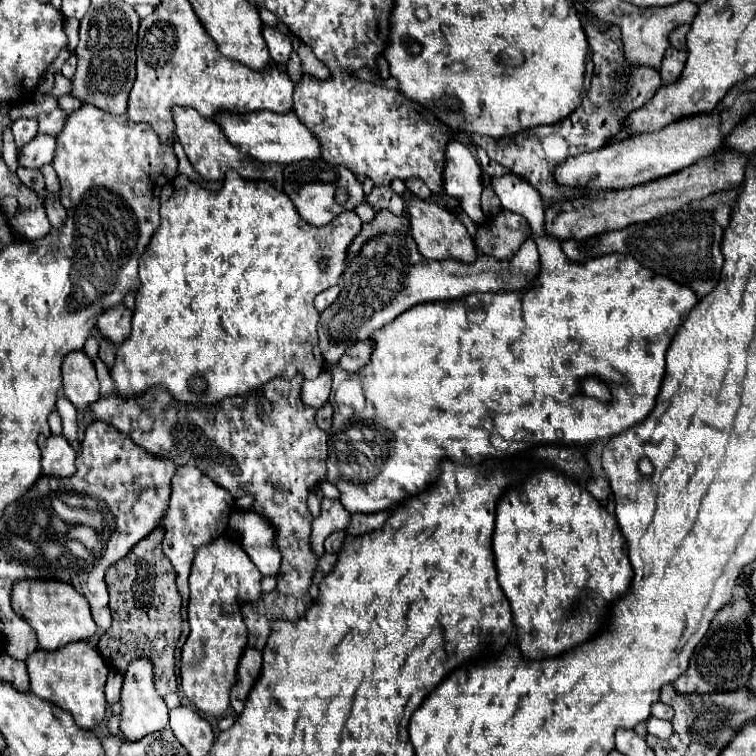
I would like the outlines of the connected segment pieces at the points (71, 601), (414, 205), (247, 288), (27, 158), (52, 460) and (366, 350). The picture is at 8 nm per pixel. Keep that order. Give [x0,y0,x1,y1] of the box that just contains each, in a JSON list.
[[13,581,97,651],[407,197,477,263],[111,171,361,405],[19,133,57,169],[39,435,75,477],[339,341,373,373]]

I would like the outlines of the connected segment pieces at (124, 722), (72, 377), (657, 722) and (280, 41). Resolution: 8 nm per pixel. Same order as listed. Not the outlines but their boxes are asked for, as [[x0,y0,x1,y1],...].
[[121,657,169,741],[63,351,99,413],[647,717,673,739],[263,23,291,65]]

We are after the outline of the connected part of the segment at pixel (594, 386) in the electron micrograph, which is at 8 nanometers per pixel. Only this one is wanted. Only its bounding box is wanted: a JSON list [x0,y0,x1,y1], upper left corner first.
[583,379,611,401]

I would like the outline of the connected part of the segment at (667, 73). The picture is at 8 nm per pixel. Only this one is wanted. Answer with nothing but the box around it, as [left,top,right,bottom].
[661,47,687,85]

